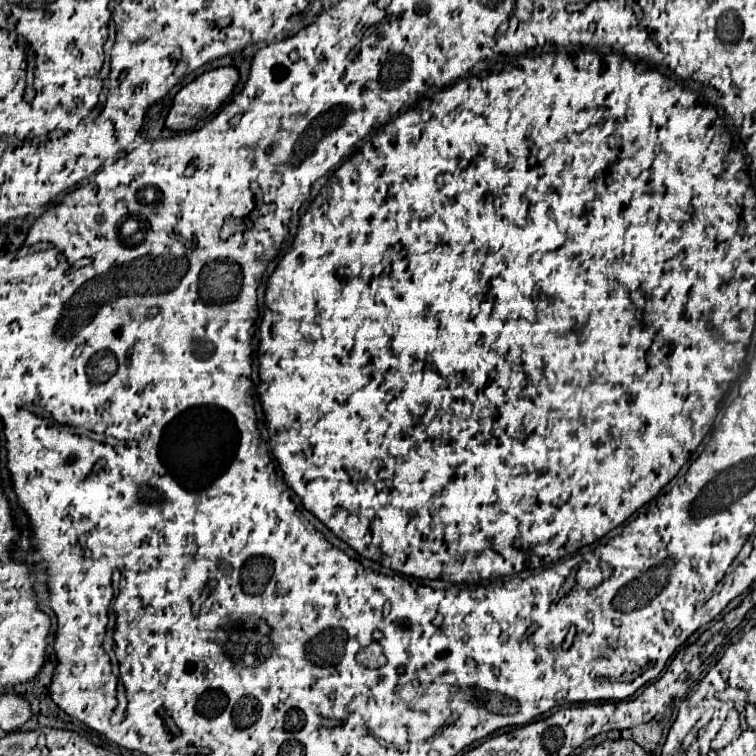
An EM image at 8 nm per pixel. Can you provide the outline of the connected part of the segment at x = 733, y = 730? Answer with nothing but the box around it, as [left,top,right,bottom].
[711,722,740,750]

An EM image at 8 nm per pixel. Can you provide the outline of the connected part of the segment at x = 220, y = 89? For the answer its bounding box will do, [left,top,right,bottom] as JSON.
[164,67,238,131]

